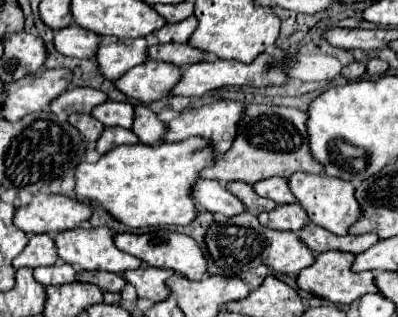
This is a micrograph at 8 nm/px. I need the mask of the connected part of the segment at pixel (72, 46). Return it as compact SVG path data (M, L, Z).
M72 24L68 28L62 28L54 34L54 48L56 52L72 58L92 58L96 54L100 36L92 34L90 30L80 30L80 26Z

